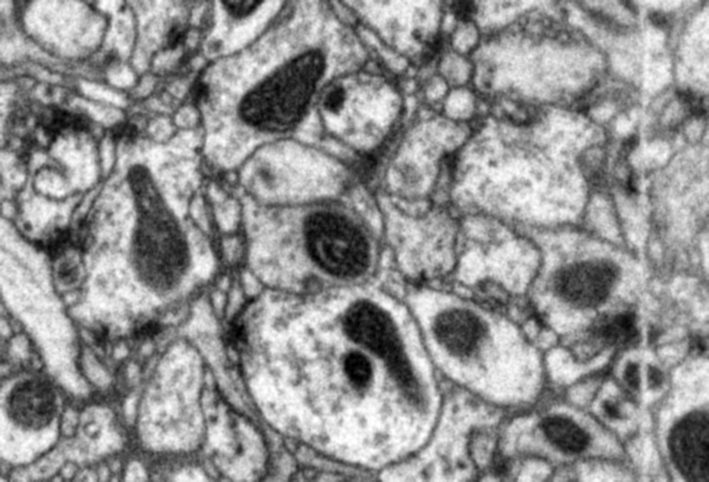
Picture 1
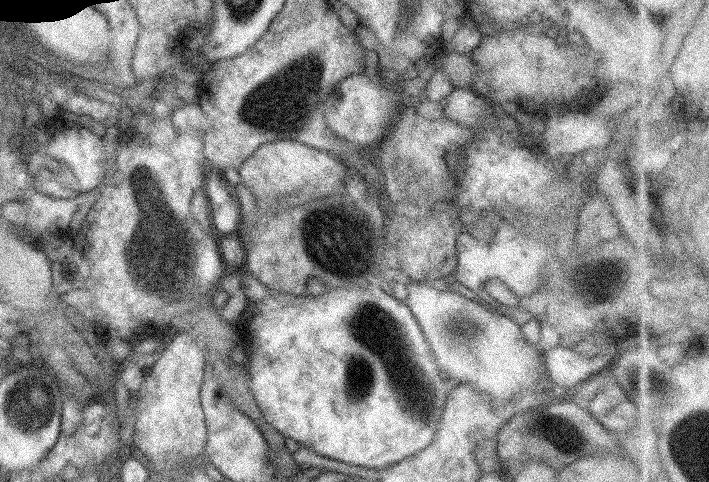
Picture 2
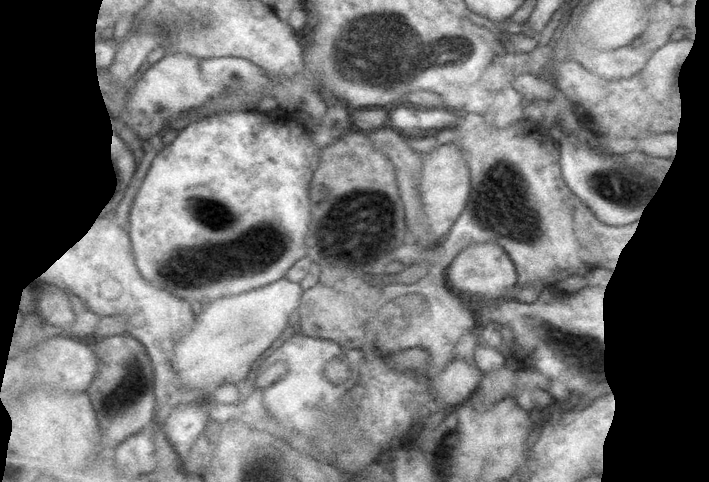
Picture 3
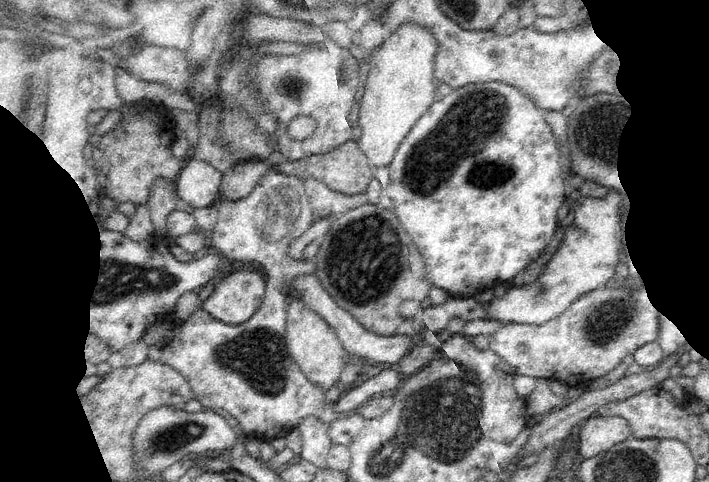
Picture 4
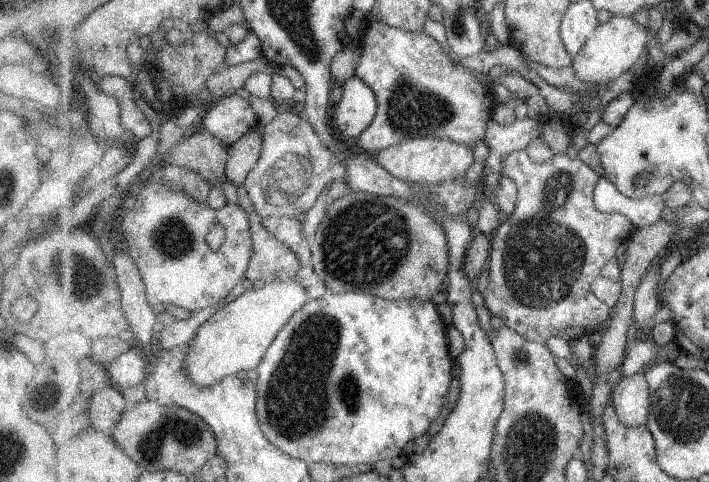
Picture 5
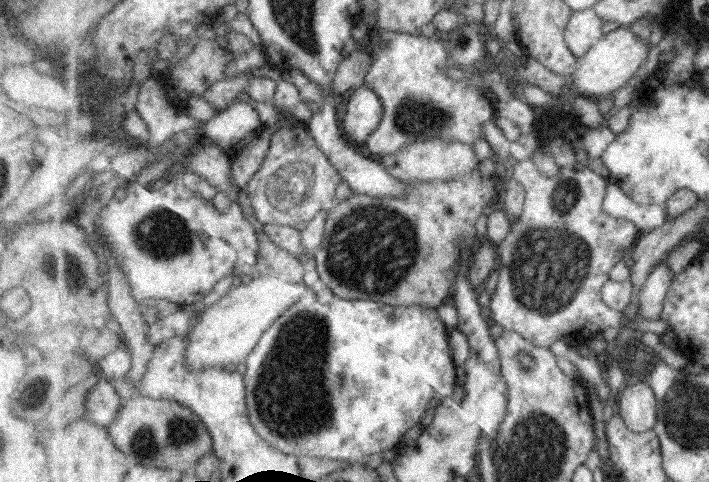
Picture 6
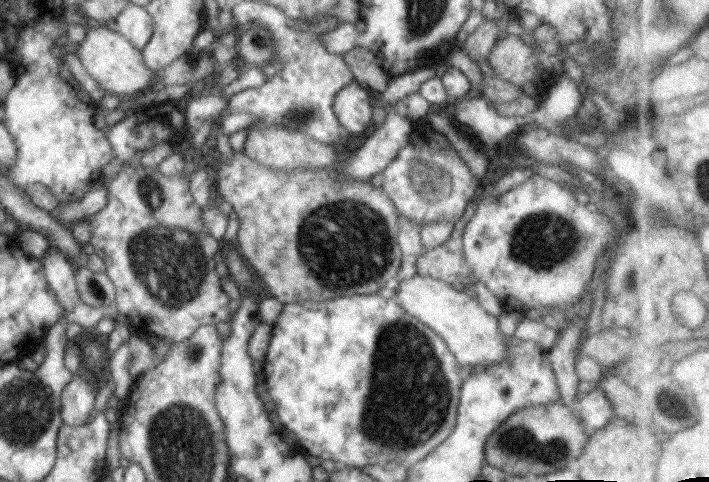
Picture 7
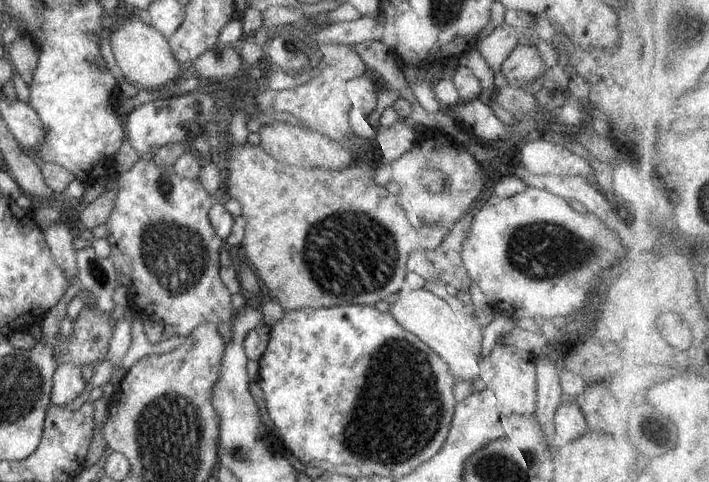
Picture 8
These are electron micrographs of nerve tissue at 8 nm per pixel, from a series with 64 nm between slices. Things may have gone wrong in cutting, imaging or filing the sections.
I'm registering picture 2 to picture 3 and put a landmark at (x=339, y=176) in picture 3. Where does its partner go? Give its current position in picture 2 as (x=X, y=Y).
(x=294, y=270)

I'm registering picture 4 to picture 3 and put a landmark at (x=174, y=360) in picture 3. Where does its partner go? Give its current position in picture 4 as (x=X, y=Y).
(x=433, y=33)

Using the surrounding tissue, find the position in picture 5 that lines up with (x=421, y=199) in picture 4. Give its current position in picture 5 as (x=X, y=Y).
(x=348, y=319)

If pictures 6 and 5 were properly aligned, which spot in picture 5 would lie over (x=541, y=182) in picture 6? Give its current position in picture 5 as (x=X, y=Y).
(x=534, y=176)

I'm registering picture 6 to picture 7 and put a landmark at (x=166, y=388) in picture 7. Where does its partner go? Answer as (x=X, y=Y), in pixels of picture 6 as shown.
(x=549, y=394)

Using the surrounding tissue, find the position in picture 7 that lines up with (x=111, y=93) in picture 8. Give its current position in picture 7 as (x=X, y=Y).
(x=91, y=109)

